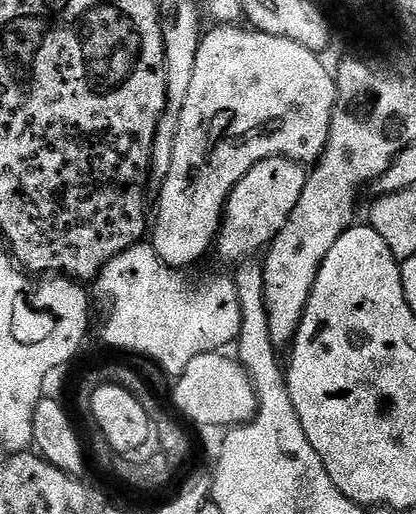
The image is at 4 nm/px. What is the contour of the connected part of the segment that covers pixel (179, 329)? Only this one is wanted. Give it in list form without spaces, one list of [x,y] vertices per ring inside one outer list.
[[[139,244],[120,252],[105,268],[99,272],[96,286],[102,289],[104,297],[110,301],[110,315],[106,318],[106,327],[102,338],[118,350],[131,350],[134,354],[143,354],[151,358],[158,366],[163,366],[171,376],[177,376],[196,360],[196,356],[217,354],[225,351],[225,346],[233,347],[238,340],[242,309],[240,296],[236,292],[233,277],[214,278],[211,282],[202,282],[193,286],[181,278],[177,269],[171,268],[160,260],[153,245]]]

